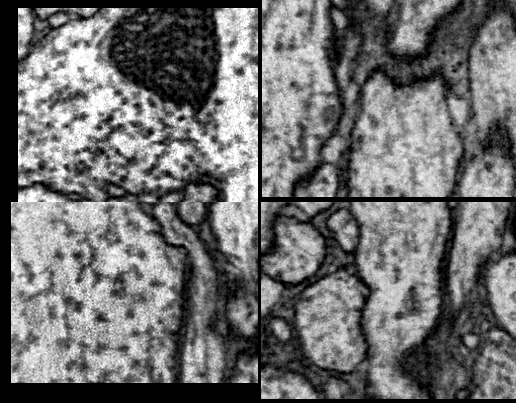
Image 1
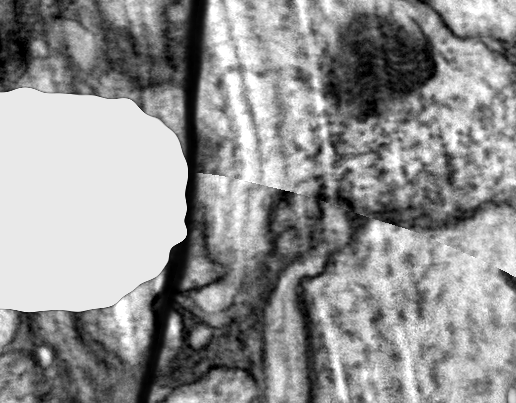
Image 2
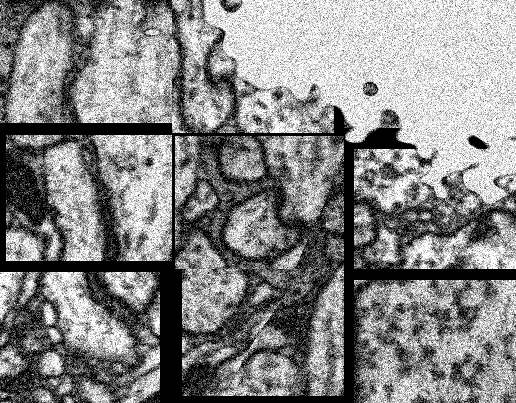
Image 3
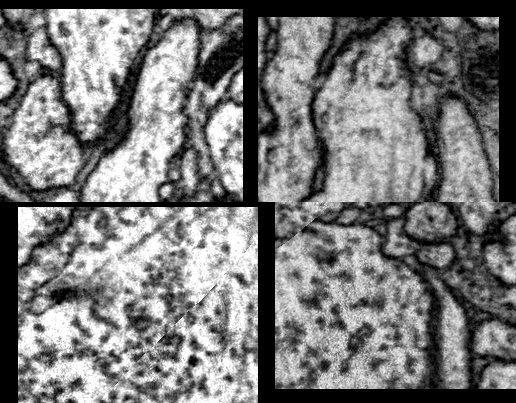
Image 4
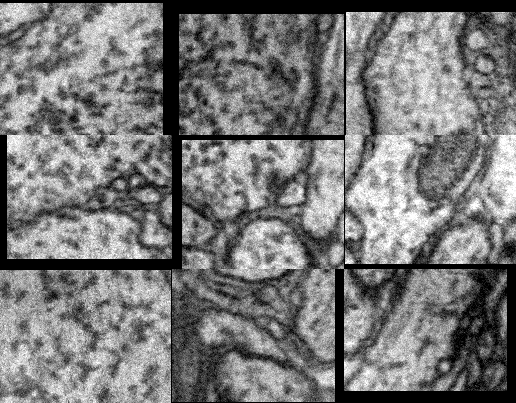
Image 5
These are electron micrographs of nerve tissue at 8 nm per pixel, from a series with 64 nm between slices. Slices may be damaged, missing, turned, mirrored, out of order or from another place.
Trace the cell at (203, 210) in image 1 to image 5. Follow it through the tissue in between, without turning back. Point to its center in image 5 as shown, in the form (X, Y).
(198, 262)

